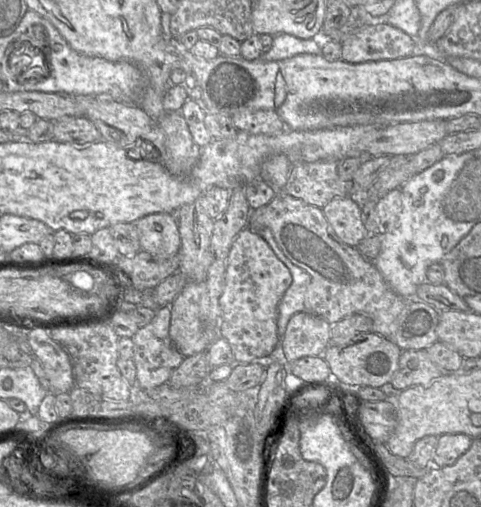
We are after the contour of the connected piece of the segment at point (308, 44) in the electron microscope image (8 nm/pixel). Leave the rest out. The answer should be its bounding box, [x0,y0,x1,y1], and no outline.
[261,33,322,61]

